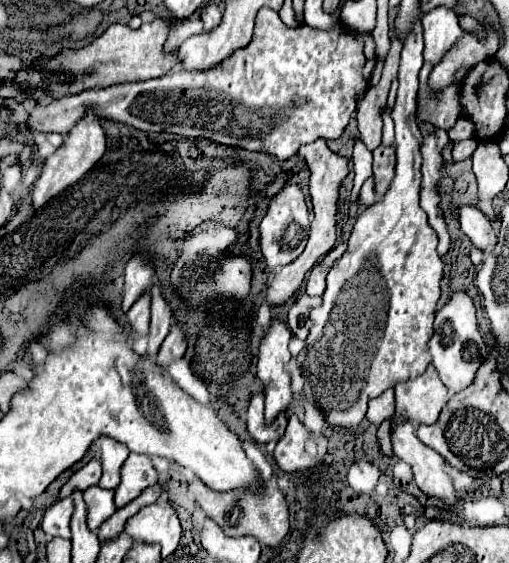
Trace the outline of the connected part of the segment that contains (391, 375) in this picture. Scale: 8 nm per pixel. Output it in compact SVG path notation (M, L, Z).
M414 24L414 30L406 34L406 44L402 48L400 70L398 70L398 98L392 112L396 122L396 176L382 200L374 202L356 220L354 230L348 238L348 248L334 262L328 274L328 286L322 296L322 304L310 312L314 326L306 338L304 358L300 358L304 394L314 402L332 426L356 426L366 416L368 402L380 396L384 390L394 388L402 380L420 376L430 364L430 354L426 354L426 342L434 332L434 314L440 298L440 278L442 260L436 252L436 234L426 222L426 214L420 208L420 144L422 132L416 122L416 94L418 94L418 72L422 68L422 26Z

